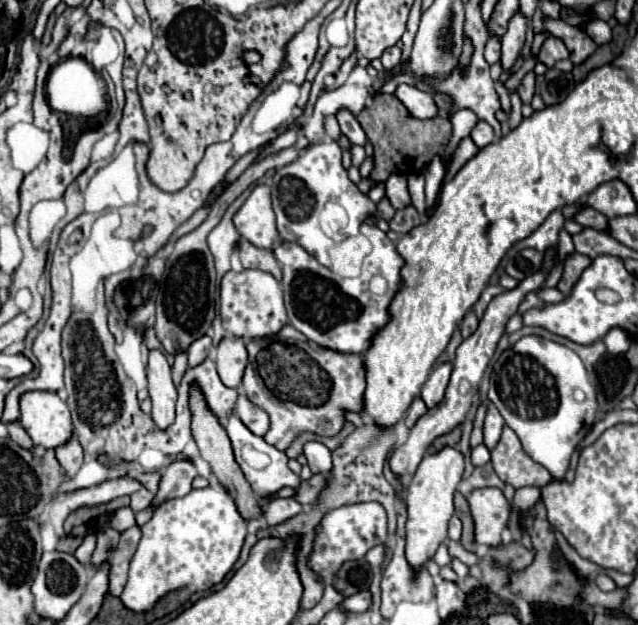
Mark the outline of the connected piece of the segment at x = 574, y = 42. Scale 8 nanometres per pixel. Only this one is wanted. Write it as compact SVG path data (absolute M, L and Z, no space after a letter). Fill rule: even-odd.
M545 18L545 30L549 30L551 36L557 36L557 38L561 38L565 42L565 46L571 52L571 62L573 64L585 62L597 48L593 44L593 40L589 40L589 36L583 30L579 30L575 26L569 26L563 20Z

